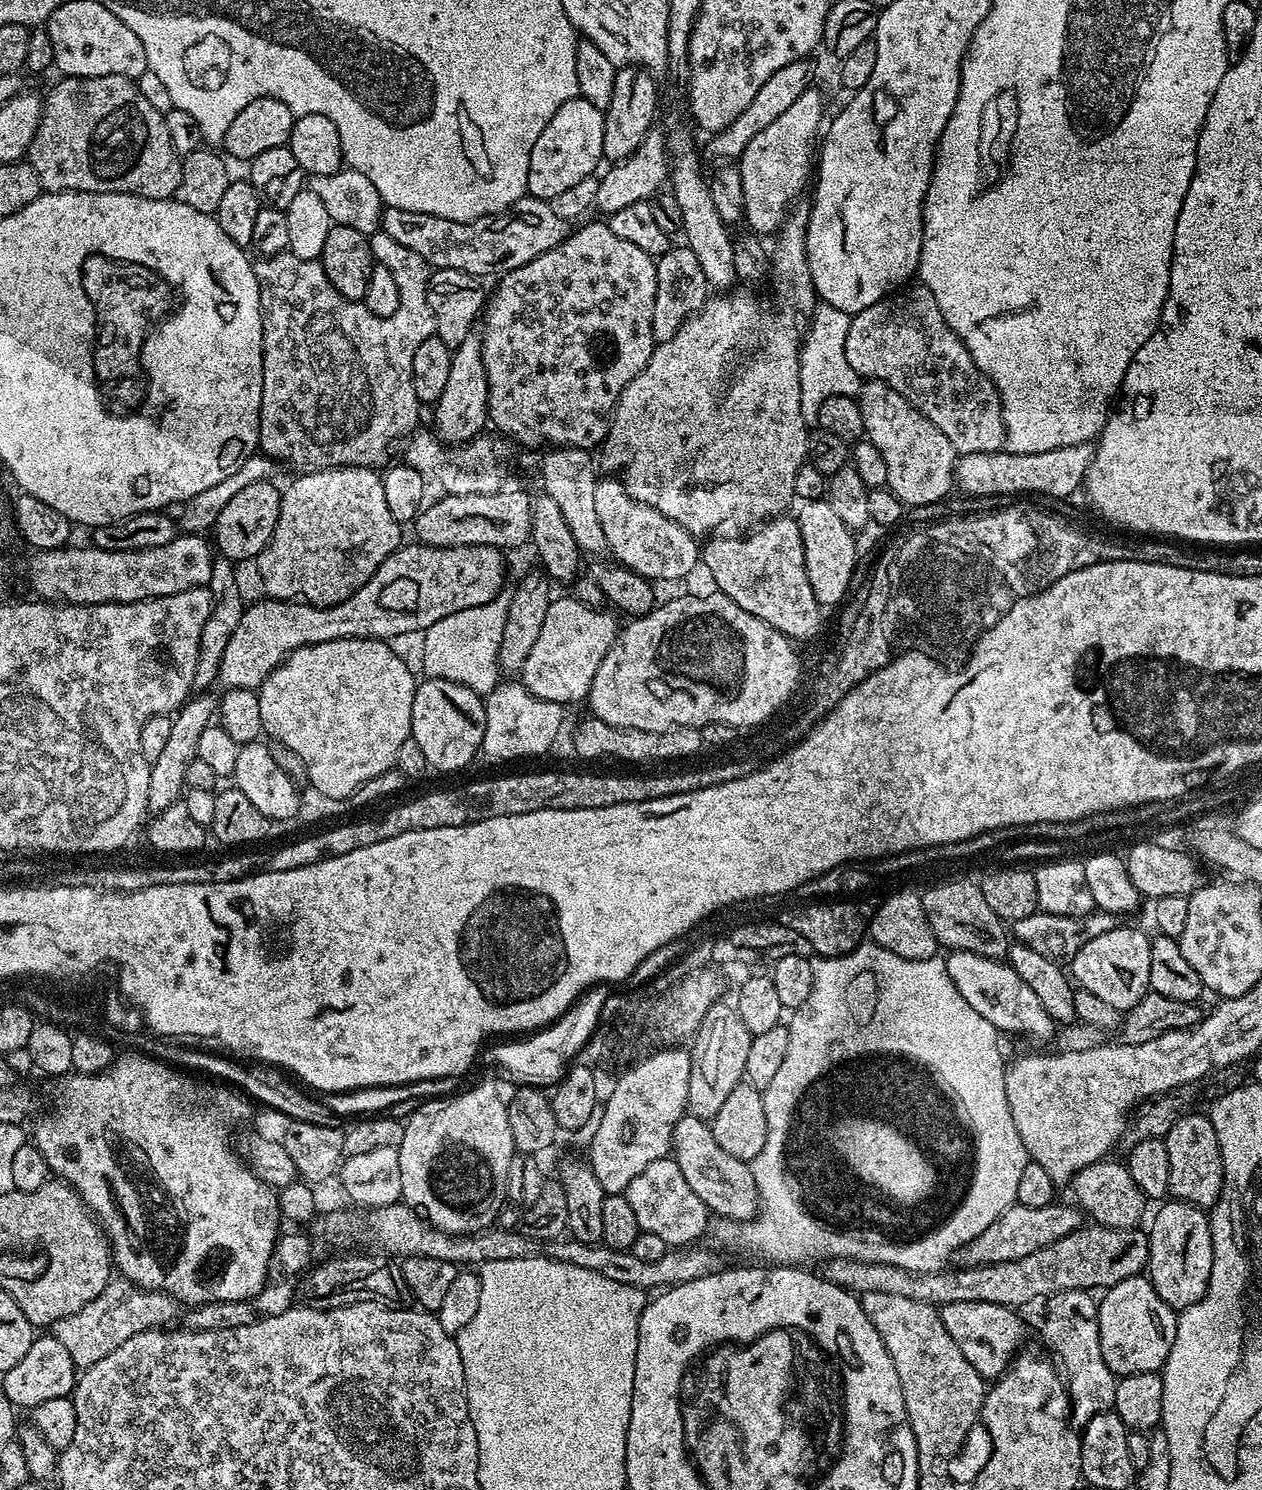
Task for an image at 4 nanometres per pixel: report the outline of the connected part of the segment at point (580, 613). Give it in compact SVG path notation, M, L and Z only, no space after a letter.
M553 599L552 604L546 610L546 622L542 622L542 634L538 634L538 642L530 650L524 667L520 669L518 676L525 690L530 695L536 696L546 702L554 702L563 706L570 706L587 701L590 682L594 682L594 674L598 674L598 666L602 666L602 660L610 650L610 646L616 643L618 635L618 623L614 617L604 608L591 608L580 600Z

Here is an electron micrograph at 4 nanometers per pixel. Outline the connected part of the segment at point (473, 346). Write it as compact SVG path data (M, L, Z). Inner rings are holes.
M479 335L468 336L466 342L462 342L462 346L458 346L452 352L450 374L447 375L442 396L435 402L434 411L436 411L435 435L449 446L459 446L467 440L473 440L489 427L488 383L486 366L482 362L482 342Z

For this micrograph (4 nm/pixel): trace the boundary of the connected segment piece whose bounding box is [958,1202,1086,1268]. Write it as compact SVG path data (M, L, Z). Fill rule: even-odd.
M1054 1202L1050 1206L1022 1206L1015 1203L1005 1210L982 1234L962 1245L958 1253L961 1265L977 1268L983 1264L998 1262L1014 1262L1018 1258L1026 1258L1026 1254L1034 1254L1034 1250L1042 1250L1042 1246L1050 1246L1058 1242L1058 1238L1066 1238L1074 1230L1085 1223L1086 1216L1075 1203L1060 1204Z

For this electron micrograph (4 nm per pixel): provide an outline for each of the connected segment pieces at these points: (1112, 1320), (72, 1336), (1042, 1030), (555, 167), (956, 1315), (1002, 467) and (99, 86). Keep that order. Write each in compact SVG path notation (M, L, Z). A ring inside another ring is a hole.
M1147 1275L1131 1276L1118 1282L1099 1297L1098 1303L1098 1336L1101 1338L1102 1355L1110 1370L1115 1372L1117 1377L1160 1372L1170 1354L1170 1346L1174 1346L1177 1313L1169 1304L1162 1302L1162 1298L1158 1298L1158 1290L1154 1290Z
M123 1278L108 1281L106 1290L94 1298L94 1302L86 1302L82 1310L62 1318L51 1325L50 1332L66 1346L70 1358L74 1358L77 1369L83 1370L94 1366L94 1362L102 1362L106 1354L118 1350L126 1338L134 1338L134 1334L142 1334L153 1330L164 1330L168 1324L182 1311L180 1301L165 1292L151 1292L130 1283Z
M949 951L946 956L950 982L958 986L958 994L970 1002L973 1010L978 1010L990 1026L994 1026L1001 1034L1017 1032L1020 1036L1033 1036L1036 1040L1048 1040L1052 1031L1058 1028L1056 1021L1042 1006L1041 999L1034 994L1026 982L1018 976L1011 965L1004 960L982 958L969 952Z
M579 98L558 106L554 118L550 118L542 134L538 134L534 150L530 150L527 195L550 201L582 182L582 178L593 175L604 160L603 129L604 113L598 106L590 106L590 102Z
M950 1302L939 1305L938 1311L942 1326L946 1326L946 1334L954 1338L954 1346L962 1350L966 1362L970 1362L970 1366L978 1370L985 1382L992 1382L1000 1377L1025 1347L1024 1335L1028 1328L1019 1316L1019 1311L994 1302Z
M1088 441L1078 446L1059 447L1058 450L1042 452L1014 452L1001 450L960 456L956 461L954 484L969 497L978 496L1031 496L1042 494L1052 498L1064 498L1083 485L1090 462L1093 461L1095 445Z
M66 76L57 79L57 84L43 97L42 118L38 122L38 130L34 134L34 142L30 142L26 162L38 174L38 182L45 193L49 192L130 192L134 196L145 196L151 200L166 200L175 197L178 182L182 182L181 157L170 142L170 134L166 130L164 113L154 110L146 98L137 90L135 83L127 76Z

